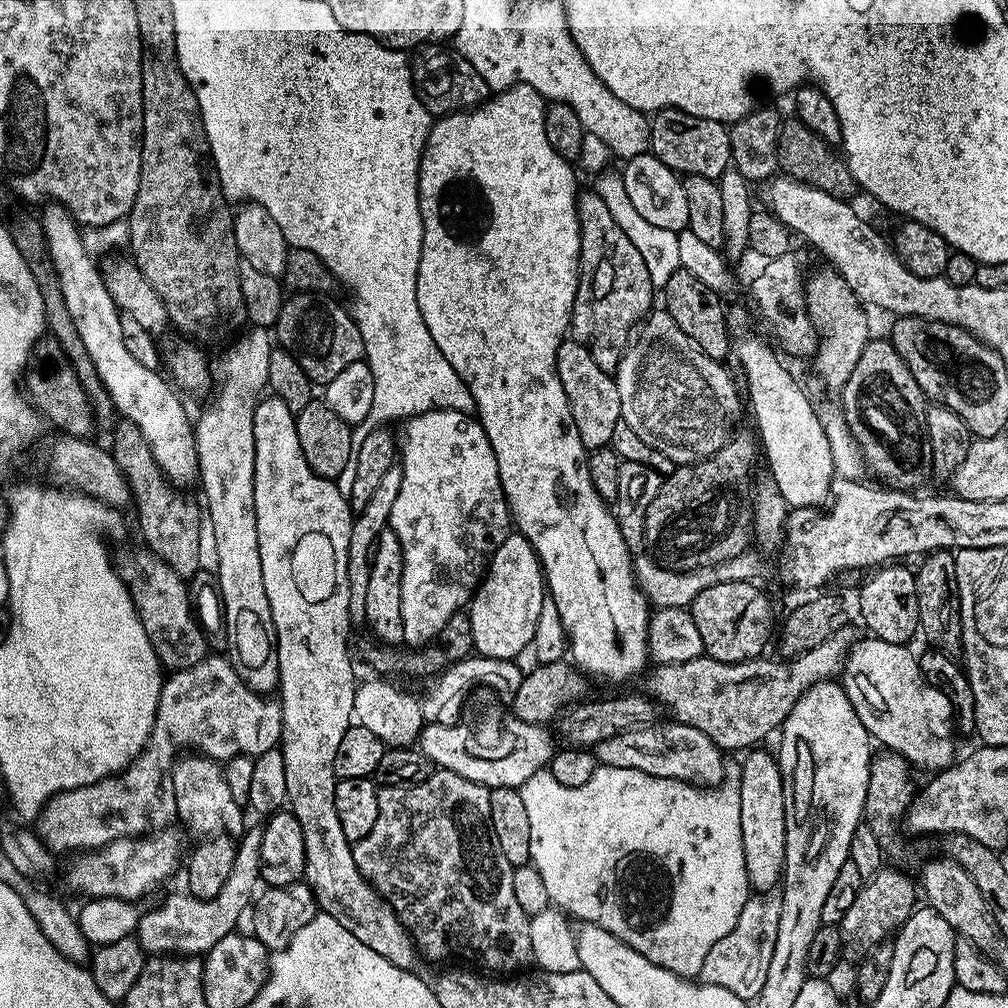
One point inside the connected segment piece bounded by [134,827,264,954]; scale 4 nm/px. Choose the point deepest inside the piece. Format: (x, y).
(182, 924)

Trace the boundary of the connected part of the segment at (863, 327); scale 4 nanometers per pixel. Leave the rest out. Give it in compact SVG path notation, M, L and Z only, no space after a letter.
M835 269L809 275L805 281L805 304L813 328L819 334L819 342L814 352L814 368L819 378L828 388L842 390L853 374L855 365L862 356L865 346L872 338L867 309L860 304L849 284Z

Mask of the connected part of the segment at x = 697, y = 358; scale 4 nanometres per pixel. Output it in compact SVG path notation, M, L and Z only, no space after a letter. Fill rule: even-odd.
M666 310L649 312L639 327L635 329L635 336L636 341L633 344L631 341L623 349L620 364L614 373L618 386L618 398L620 399L620 418L626 422L626 426L630 426L630 430L634 430L634 434L638 434L638 438L642 438L642 442L646 442L649 446L654 446L654 450L666 454L666 458L670 458L673 465L676 466L705 460L713 456L718 450L722 450L722 446L727 442L728 437L733 435L734 429L737 427L737 425L735 426L736 415L740 412L740 396L736 393L736 384L732 381L731 374L724 369L725 365L719 360L710 358L693 340L686 338L686 334L682 334L682 326L678 326L678 322L674 322L674 318L670 318L670 314Z

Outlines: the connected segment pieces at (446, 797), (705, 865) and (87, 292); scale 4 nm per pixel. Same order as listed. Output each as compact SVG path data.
M443 770L433 771L427 780L417 784L384 786L378 791L378 822L366 838L352 846L354 862L368 879L374 891L395 910L420 949L421 957L444 960L456 956L460 960L473 960L492 974L512 974L515 968L533 963L532 925L530 918L518 906L514 895L512 864L506 862L502 846L494 834L490 818L490 791Z
M600 766L590 778L590 782L577 788L567 788L553 778L551 771L534 773L519 789L530 821L530 862L538 870L538 874L542 874L542 883L546 885L549 901L569 917L577 916L577 921L596 924L602 930L614 934L614 938L626 942L634 950L638 950L638 954L650 958L650 962L678 974L681 978L699 977L702 962L706 962L706 954L710 954L710 948L714 946L714 942L718 942L718 938L726 938L726 934L734 930L742 914L742 906L750 895L746 858L742 854L740 789L736 786L724 787L697 786L689 784L687 780L654 778L650 774L642 774L642 770Z
M52 202L47 206L49 208L44 213L40 212L38 217L48 240L50 258L61 283L62 295L75 329L82 338L91 362L94 362L98 378L110 394L113 409L142 430L142 438L146 438L146 446L150 446L150 454L154 454L154 462L158 462L173 484L195 485L199 460L195 450L194 424L191 419L188 421L188 412L180 401L181 393L163 375L160 377L157 369L142 366L142 362L138 362L130 350L126 350L126 342L122 342L122 313L116 307L114 298L110 298L110 290L106 290L101 269L98 264L96 268L84 246L84 240L80 237L81 229L59 204Z

